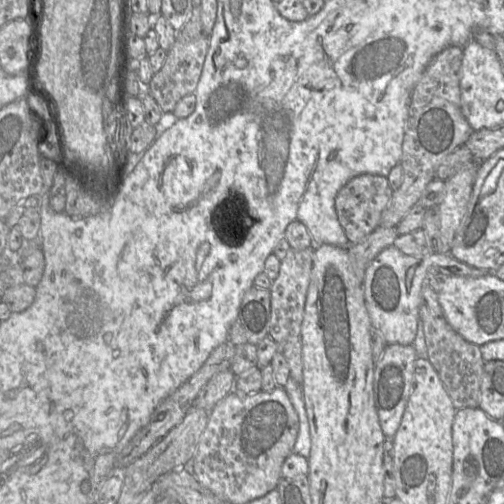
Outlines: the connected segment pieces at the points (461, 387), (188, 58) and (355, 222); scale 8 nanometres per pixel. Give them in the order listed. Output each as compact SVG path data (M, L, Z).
M428 284L421 290L420 321L423 324L428 360L441 379L443 386L456 410L477 408L480 403L480 386L485 361L480 346L465 340L447 322L440 306L438 293Z
M177 33L177 39L174 42L173 46L167 51L167 56L162 68L158 72L153 74L153 77L149 83L150 94L155 99L163 112L173 112L179 100L181 100L188 94L194 93L202 73L209 45L210 36L206 34L201 34L198 38L193 40L184 40L182 38L179 38L179 34Z
M375 174L358 175L339 190L335 199L335 209L339 223L351 244L361 242L380 226L382 213L387 208L392 194L388 178Z

